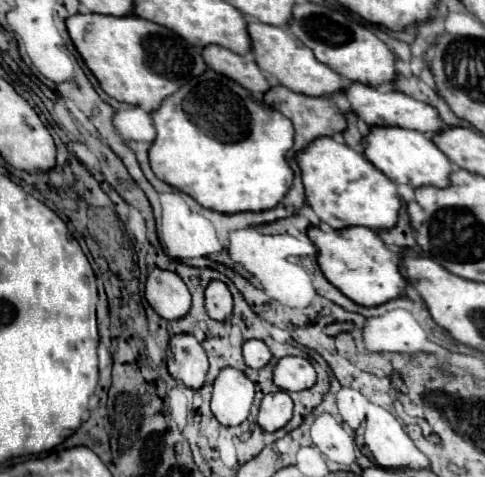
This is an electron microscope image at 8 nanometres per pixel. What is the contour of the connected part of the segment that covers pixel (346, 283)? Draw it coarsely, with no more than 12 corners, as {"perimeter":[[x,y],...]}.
{"perimeter":[[308,229],[324,277],[354,303],[396,299],[400,251],[372,229]]}

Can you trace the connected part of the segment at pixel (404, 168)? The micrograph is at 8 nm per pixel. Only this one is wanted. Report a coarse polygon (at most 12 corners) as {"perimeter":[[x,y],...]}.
{"perimeter":[[372,125],[362,155],[388,179],[448,187],[432,137]]}

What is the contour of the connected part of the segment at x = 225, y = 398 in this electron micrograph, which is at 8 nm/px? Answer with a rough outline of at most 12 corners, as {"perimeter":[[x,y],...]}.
{"perimeter":[[220,371],[212,413],[240,425],[250,413],[254,385],[242,371]]}

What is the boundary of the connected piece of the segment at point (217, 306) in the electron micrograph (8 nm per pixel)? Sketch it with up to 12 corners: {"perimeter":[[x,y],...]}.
{"perimeter":[[222,281],[206,287],[206,311],[216,321],[232,313],[232,295]]}

